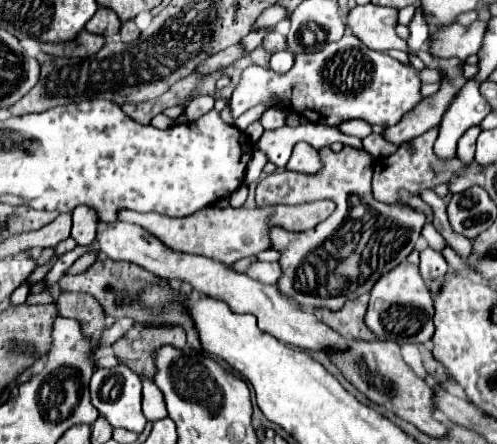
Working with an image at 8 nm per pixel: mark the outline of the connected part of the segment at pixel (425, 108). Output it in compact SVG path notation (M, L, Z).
M439 60L441 70L445 70L447 80L441 82L441 88L431 98L423 100L415 110L411 110L397 126L389 126L383 130L381 136L387 136L387 140L401 146L403 142L409 142L421 134L425 134L429 128L435 128L447 110L447 104L453 100L457 90L467 82L467 78L461 76L461 60Z

